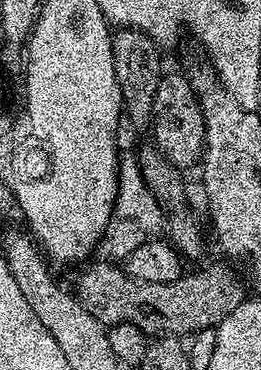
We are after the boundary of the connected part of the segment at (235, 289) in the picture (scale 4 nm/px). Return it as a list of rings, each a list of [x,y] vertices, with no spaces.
[[[95,263],[78,269],[80,272],[75,280],[73,295],[104,326],[132,324],[149,338],[191,338],[206,328],[216,329],[222,320],[233,314],[233,310],[237,310],[237,306],[241,306],[245,298],[242,282],[223,264],[203,268],[200,272],[188,271],[173,282],[141,282],[114,263]]]

